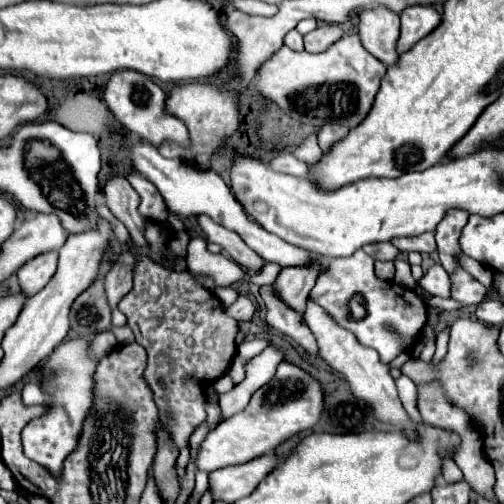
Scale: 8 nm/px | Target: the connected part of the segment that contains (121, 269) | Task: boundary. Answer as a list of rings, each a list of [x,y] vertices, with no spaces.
[[[126,252],[112,264],[110,272],[104,278],[106,296],[108,296],[108,304],[112,310],[126,296],[126,292],[132,290],[132,264],[134,264],[134,256]]]

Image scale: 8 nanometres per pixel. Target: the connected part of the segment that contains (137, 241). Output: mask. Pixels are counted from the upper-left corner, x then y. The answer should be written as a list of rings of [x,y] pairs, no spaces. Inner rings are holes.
[[[114,176],[112,180],[106,182],[104,196],[106,196],[106,206],[110,208],[114,218],[118,218],[130,232],[132,244],[138,248],[146,248],[148,246],[148,240],[144,236],[146,220],[138,214],[140,196],[130,186],[130,182],[124,176]]]

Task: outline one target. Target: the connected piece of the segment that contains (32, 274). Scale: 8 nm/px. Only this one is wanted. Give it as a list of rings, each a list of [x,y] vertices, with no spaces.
[[[48,252],[48,254],[40,254],[32,260],[28,260],[28,264],[24,264],[20,270],[18,270],[18,282],[20,282],[20,290],[26,294],[26,296],[32,296],[36,292],[40,292],[48,280],[54,276],[56,272],[56,262],[58,262],[58,256],[54,252]]]

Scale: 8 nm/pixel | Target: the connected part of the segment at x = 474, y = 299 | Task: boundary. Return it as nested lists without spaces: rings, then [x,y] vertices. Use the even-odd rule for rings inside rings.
[[[462,268],[452,272],[450,280],[452,280],[452,298],[462,304],[480,304],[488,294],[488,288],[482,286],[478,280],[474,280]]]

